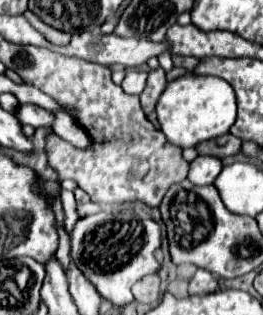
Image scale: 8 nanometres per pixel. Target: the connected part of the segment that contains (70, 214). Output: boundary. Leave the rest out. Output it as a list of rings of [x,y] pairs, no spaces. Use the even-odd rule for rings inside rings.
[[[61,190],[61,200],[63,200],[63,210],[65,210],[65,216],[67,216],[67,228],[65,230],[73,230],[75,222],[79,220],[77,216],[77,210],[75,210],[75,198],[73,198],[73,192],[69,190]]]

